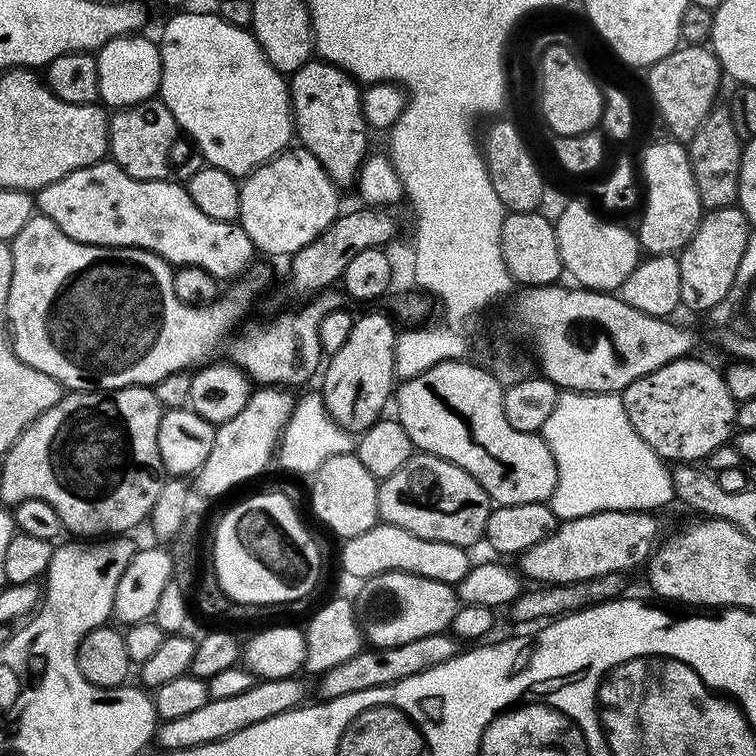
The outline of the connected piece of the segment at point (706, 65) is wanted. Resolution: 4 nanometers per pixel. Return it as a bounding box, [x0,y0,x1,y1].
[647,45,722,144]

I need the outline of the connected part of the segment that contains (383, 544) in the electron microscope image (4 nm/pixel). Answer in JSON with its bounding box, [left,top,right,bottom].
[340,522,470,586]

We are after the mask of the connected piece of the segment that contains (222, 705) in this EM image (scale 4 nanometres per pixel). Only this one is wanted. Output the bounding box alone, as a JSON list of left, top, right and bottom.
[155,675,310,753]

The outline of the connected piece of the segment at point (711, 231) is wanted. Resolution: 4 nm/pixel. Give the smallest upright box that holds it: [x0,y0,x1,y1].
[678,206,750,314]

